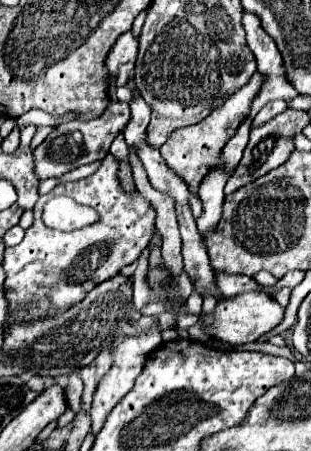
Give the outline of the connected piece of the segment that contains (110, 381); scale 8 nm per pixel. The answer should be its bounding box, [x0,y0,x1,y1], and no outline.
[90,325,162,433]

